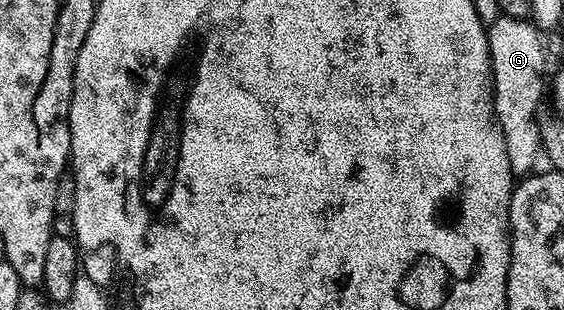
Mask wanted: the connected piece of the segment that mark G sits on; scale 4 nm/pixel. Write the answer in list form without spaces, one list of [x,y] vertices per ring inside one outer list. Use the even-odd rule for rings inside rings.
[[[501,16],[487,26],[495,118],[505,136],[505,152],[509,152],[509,168],[515,176],[530,175],[536,169],[535,161],[541,158],[537,115],[543,98],[543,65],[547,62],[542,37],[534,21],[524,18]]]

